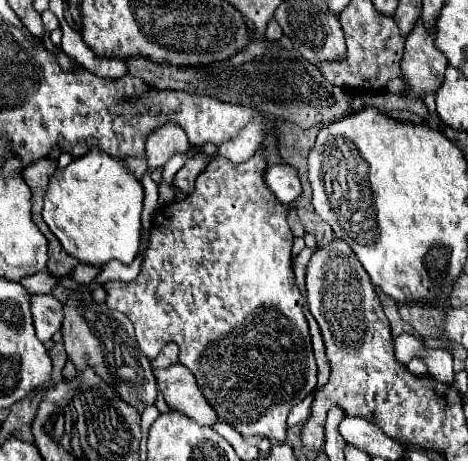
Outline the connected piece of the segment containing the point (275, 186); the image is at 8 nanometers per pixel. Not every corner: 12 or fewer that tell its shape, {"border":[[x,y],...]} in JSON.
{"border":[[285,163],[267,165],[265,185],[283,205],[295,201],[297,169]]}

